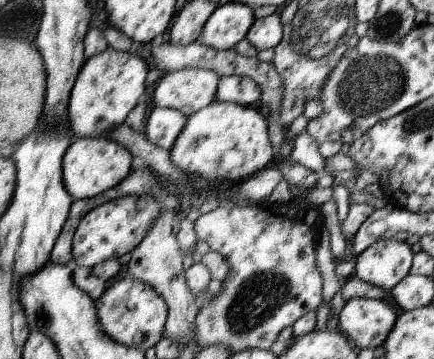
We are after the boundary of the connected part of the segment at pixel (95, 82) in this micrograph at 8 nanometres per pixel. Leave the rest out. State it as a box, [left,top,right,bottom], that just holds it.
[69,47,148,137]

